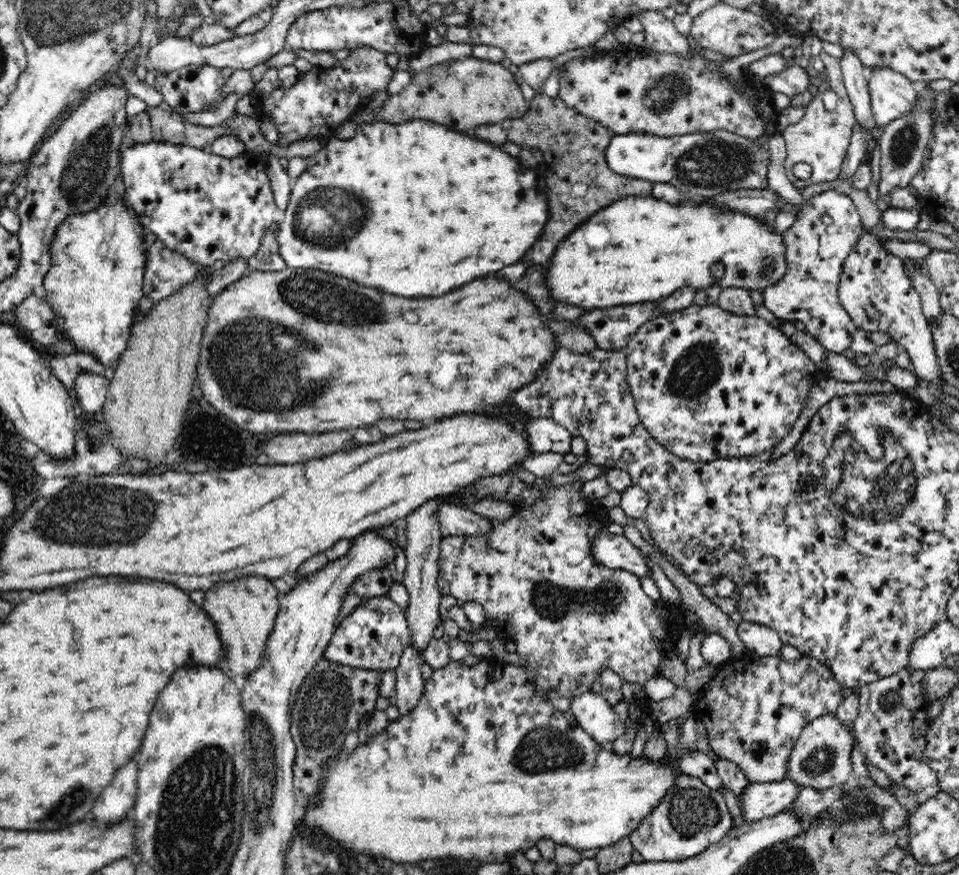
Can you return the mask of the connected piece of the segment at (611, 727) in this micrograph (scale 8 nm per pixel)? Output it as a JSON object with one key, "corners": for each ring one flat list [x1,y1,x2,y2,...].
{"corners":[[586,690,580,696,571,698,570,712,574,714,579,725,598,745,610,746,627,728,614,711,614,705,601,693]]}

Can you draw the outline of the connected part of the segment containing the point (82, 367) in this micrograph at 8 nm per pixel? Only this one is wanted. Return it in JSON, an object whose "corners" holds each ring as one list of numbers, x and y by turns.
{"corners":[[86,351,74,352,69,355,57,355,48,360,51,371,56,375,56,379,69,390,75,385,76,377,82,371,96,374,104,374,105,368,102,362,98,361,92,353]]}

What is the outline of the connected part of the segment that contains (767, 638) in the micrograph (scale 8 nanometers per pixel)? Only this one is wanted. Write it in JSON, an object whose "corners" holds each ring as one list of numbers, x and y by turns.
{"corners":[[733,616,732,619,733,623,736,622,738,635,746,648,760,656,780,655,780,648,783,644,777,632,768,626,746,622,736,616]]}

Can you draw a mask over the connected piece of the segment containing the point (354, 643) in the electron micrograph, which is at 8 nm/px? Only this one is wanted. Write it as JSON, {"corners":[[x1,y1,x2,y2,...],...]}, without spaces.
{"corners":[[382,595,359,601,358,606,353,606,348,616,343,617,340,625,334,630,330,644,324,650,324,657,329,661,340,665,348,665,357,669,368,669,377,671,395,670,402,658,402,653,411,642,409,626,405,617,405,610,398,606,389,596]]}

